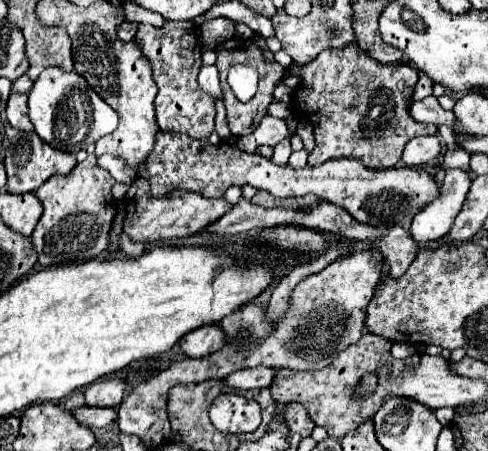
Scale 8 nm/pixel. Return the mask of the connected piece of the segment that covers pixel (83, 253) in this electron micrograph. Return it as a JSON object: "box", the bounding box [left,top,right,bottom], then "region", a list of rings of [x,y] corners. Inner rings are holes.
{"box":[30,156,116,266],"region":[[[88,156],[68,176],[52,176],[38,190],[44,214],[36,224],[30,240],[38,252],[38,262],[48,266],[82,264],[108,248],[108,232],[116,216],[110,190],[114,178],[96,164],[96,156]]]}

